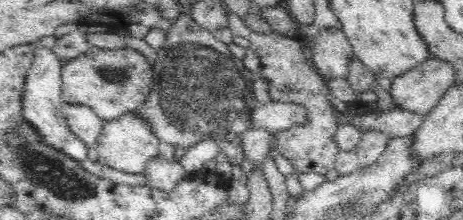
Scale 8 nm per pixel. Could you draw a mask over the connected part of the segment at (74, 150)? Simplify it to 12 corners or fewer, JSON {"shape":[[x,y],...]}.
{"shape":[[36,44],[17,125],[77,160],[88,146],[62,113],[59,64]]}

